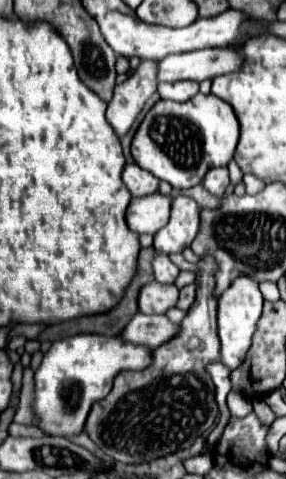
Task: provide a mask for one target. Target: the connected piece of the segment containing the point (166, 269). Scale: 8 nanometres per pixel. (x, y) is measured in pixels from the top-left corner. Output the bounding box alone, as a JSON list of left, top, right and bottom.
[152,253,180,283]

